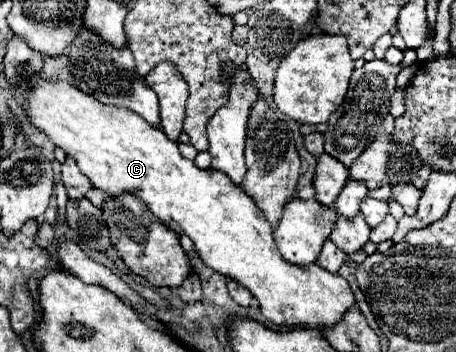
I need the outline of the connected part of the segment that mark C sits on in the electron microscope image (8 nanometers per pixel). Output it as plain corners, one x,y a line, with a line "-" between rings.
37,79
29,93
25,95
25,113
29,123
47,135
57,147
61,147
67,155
77,159
79,169
89,177
93,187
105,191
107,195
119,193
133,193
147,203
151,213
165,223
177,235
187,235
193,241
195,251
199,253
201,261
243,283
253,297
259,301
259,309
273,325
285,327
333,327
341,317
343,311
355,305
355,297
341,275
333,275
323,271
317,263
311,265
293,265
285,261
273,241
273,229
267,223
265,215
255,207
255,201
241,189
231,183
221,171
203,171
191,159
185,159
179,153
175,141
167,139
161,129
151,127
147,121
139,119
139,115
117,109
113,105
103,105
93,95
83,93
79,87
73,87
67,81
51,81
51,79

